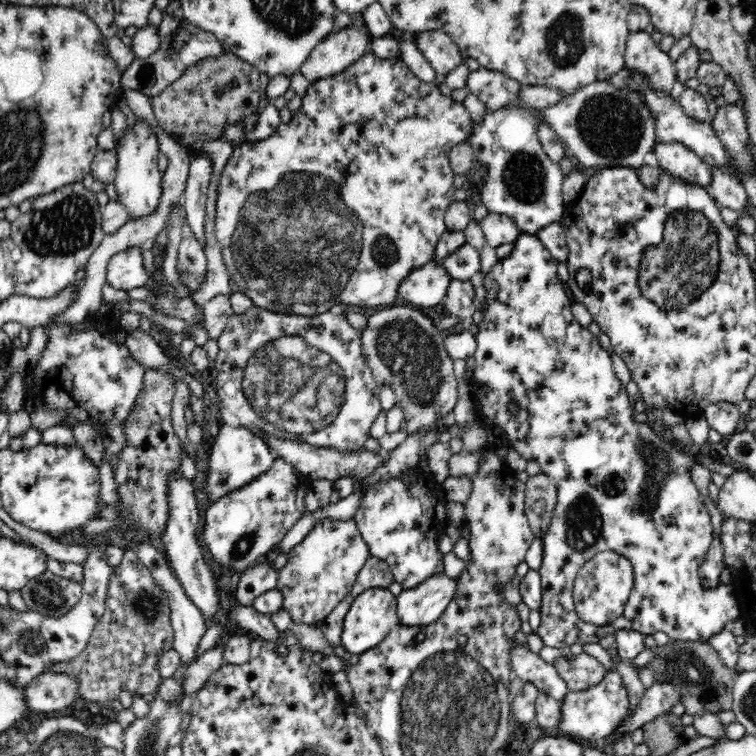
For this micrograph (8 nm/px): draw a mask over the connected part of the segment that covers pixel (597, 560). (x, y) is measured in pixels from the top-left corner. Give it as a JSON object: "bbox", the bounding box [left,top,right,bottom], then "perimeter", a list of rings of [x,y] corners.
{"bbox":[573,551,634,626],"perimeter":[[[614,551],[595,554],[585,562],[575,578],[573,602],[580,620],[598,626],[612,622],[623,613],[634,584],[634,565],[630,558]]]}

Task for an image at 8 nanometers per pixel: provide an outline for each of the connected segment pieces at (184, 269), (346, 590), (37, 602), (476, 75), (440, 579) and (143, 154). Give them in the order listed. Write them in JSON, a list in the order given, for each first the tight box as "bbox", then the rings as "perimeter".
[{"bbox":[178,233,207,291],"perimeter":[[[185,233],[179,244],[178,270],[182,284],[188,285],[192,291],[200,286],[207,271],[205,250],[189,233]]]},{"bbox":[277,521,370,629],"perimeter":[[[325,521],[311,534],[308,534],[300,544],[290,550],[289,558],[280,569],[277,590],[283,595],[283,609],[289,612],[291,624],[305,624],[322,629],[326,617],[352,591],[356,577],[363,564],[370,556],[367,544],[359,533],[356,523],[352,521]]]},{"bbox":[21,571,83,618],"perimeter":[[[44,571],[28,582],[21,593],[30,611],[54,618],[66,614],[80,602],[83,588],[80,583]]]},{"bbox":[465,67,521,111],"perimeter":[[[481,67],[468,73],[465,86],[470,93],[478,96],[488,111],[498,111],[510,105],[518,98],[521,87],[504,73]]]},{"bbox":[396,574,458,626],"perimeter":[[[445,574],[429,577],[413,590],[403,590],[396,596],[398,625],[428,626],[434,624],[442,612],[452,603],[458,591],[456,579]]]},{"bbox":[113,123,162,220],"perimeter":[[[143,123],[122,136],[120,144],[115,146],[117,158],[117,173],[113,184],[117,192],[117,201],[128,212],[129,220],[142,220],[156,212],[162,202],[162,176],[158,169],[157,160],[160,156],[159,144],[150,129]]]}]

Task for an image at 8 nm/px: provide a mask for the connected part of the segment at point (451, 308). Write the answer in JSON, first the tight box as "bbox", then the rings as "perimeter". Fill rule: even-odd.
{"bbox":[442,280,478,328],"perimeter":[[[450,280],[448,296],[442,300],[442,304],[452,316],[459,318],[462,326],[470,328],[474,323],[474,312],[478,309],[475,302],[476,291],[470,281]]]}

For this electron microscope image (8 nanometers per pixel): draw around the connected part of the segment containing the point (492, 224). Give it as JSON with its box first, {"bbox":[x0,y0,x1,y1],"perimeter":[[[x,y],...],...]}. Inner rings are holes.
{"bbox":[479,212,521,248],"perimeter":[[[487,212],[486,216],[479,220],[484,237],[492,248],[500,246],[500,244],[513,243],[515,238],[521,233],[516,221],[502,213]]]}

